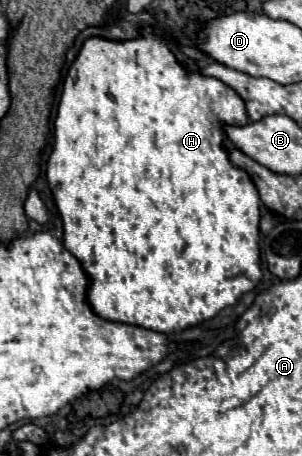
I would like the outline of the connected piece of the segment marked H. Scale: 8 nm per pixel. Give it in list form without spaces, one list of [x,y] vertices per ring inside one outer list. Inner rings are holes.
[[[151,29],[143,31],[141,39],[133,41],[103,41],[99,37],[91,37],[85,41],[79,51],[75,63],[71,65],[63,95],[55,119],[55,147],[47,163],[47,181],[53,193],[55,207],[63,221],[63,245],[77,257],[85,275],[89,277],[87,299],[93,311],[101,319],[119,321],[127,325],[137,325],[143,329],[151,329],[165,335],[175,335],[185,329],[197,327],[205,321],[211,321],[223,307],[233,305],[243,293],[251,291],[259,279],[263,277],[259,265],[259,195],[257,187],[249,179],[249,175],[235,167],[229,161],[229,155],[223,147],[225,131],[221,129],[225,123],[245,125],[249,119],[245,115],[243,99],[225,83],[213,77],[199,75],[197,71],[185,69],[171,49],[173,43],[161,41],[151,33]]]

